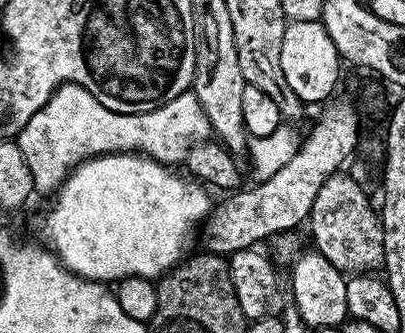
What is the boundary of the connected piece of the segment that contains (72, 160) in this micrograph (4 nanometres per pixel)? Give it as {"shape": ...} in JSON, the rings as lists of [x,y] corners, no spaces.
{"shape":[[[68,82],[58,87],[44,108],[24,124],[16,141],[20,152],[24,152],[24,160],[28,160],[35,191],[39,195],[53,195],[66,181],[67,174],[91,156],[141,152],[163,164],[182,164],[187,150],[210,133],[210,122],[204,116],[204,108],[200,108],[200,100],[193,89],[185,90],[176,96],[176,100],[168,100],[168,104],[152,112],[121,114],[104,108],[104,104],[100,104],[100,100],[83,86]]]}

